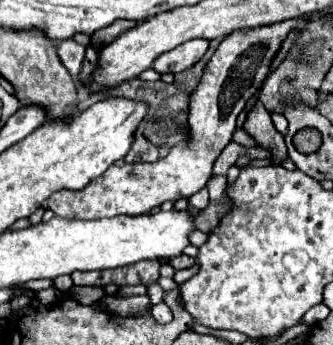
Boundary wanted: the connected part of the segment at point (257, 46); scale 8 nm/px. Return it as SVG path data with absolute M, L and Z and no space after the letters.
M277 22L259 28L235 30L227 36L213 56L209 58L203 76L189 96L187 110L187 142L179 142L171 148L171 154L159 158L153 164L121 164L111 166L103 176L95 178L83 190L59 190L47 200L49 210L61 218L97 220L105 216L139 216L161 206L163 202L175 202L179 198L191 198L199 192L213 174L213 162L221 150L229 144L235 130L235 120L245 108L247 100L263 88L271 62L277 56L283 40L293 28L289 22Z

